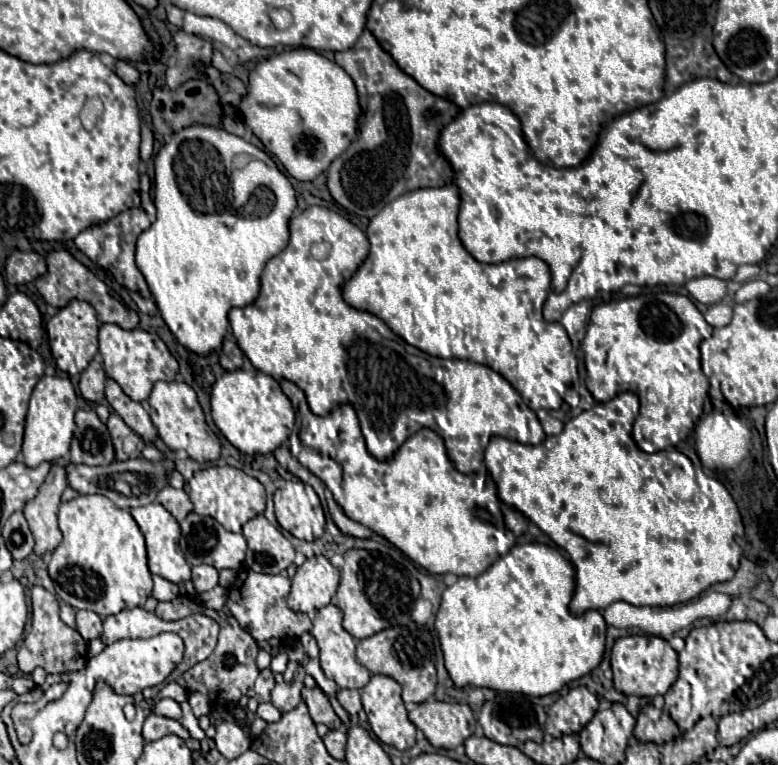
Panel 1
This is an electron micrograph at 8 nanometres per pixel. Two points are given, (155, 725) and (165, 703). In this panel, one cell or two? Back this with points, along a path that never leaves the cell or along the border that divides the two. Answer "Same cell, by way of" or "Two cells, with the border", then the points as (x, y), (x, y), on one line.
Two cells, with the border (154, 711), (156, 714), (159, 714), (160, 716), (165, 716), (166, 718), (173, 718), (174, 720), (180, 721)

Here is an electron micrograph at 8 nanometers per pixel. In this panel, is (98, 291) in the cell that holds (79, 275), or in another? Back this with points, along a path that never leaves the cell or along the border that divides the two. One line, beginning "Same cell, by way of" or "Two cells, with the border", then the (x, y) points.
Same cell, by way of (91, 282)

